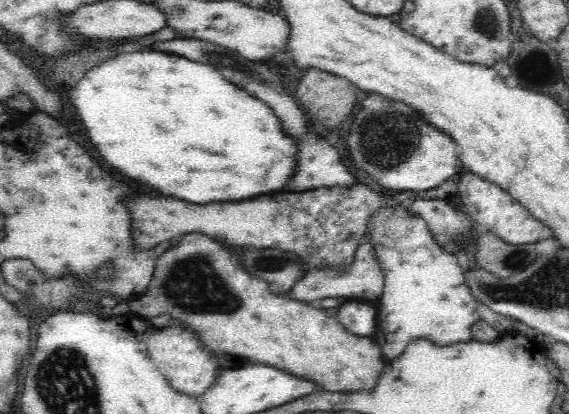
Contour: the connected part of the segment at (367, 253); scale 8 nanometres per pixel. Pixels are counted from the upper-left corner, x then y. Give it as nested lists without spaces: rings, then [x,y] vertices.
[[[365,233],[363,238],[359,239],[359,245],[355,249],[351,265],[347,265],[347,267],[315,267],[315,270],[305,273],[297,283],[294,283],[286,297],[305,303],[315,301],[315,299],[340,298],[344,301],[363,301],[377,305],[384,288],[384,271],[380,269],[380,263],[374,255],[373,245],[372,239]]]

